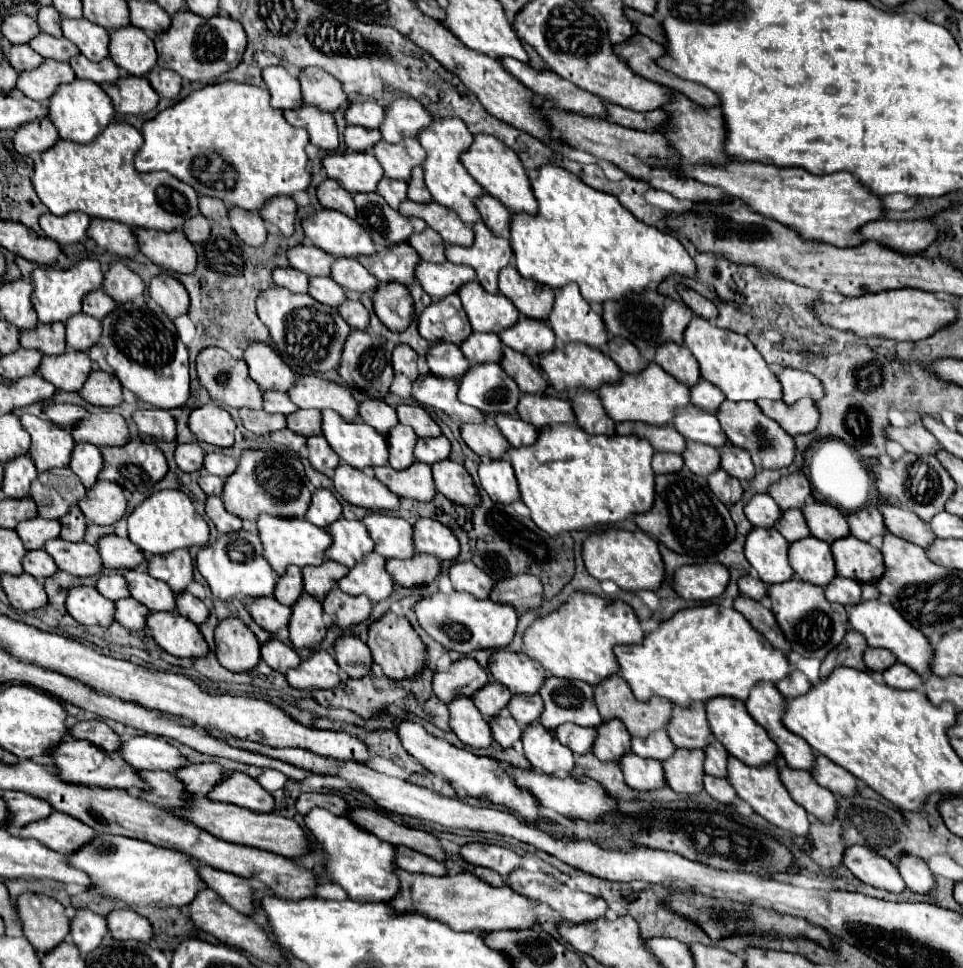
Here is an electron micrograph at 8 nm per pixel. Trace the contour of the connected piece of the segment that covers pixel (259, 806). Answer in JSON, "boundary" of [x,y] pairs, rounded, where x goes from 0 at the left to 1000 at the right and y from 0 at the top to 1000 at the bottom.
{"boundary":[[[239,796],[233,809],[226,809],[226,813],[222,813],[222,817],[218,817],[218,821],[214,823],[220,827],[243,830],[247,834],[272,840],[280,840],[285,836],[282,821],[276,815],[272,815],[260,801],[249,796]]]}

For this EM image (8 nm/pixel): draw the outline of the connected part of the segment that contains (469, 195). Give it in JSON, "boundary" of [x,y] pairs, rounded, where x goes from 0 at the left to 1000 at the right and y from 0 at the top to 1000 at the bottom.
{"boundary":[[[463,121],[463,123],[451,125],[444,133],[438,133],[434,139],[434,146],[438,148],[438,152],[444,158],[442,168],[440,168],[440,187],[442,187],[444,197],[449,199],[451,208],[461,212],[463,216],[476,220],[476,224],[486,235],[492,235],[492,230],[498,228],[494,206],[498,206],[505,197],[498,189],[494,189],[494,185],[490,185],[490,181],[484,177],[484,173],[478,166],[478,160],[482,160],[492,146],[490,137],[486,135],[486,131],[482,129],[480,123]]]}

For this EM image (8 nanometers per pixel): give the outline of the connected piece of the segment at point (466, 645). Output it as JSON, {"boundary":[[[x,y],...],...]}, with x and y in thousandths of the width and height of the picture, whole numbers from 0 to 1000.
{"boundary":[[[471,611],[469,615],[451,613],[447,617],[440,617],[430,625],[430,629],[432,629],[436,646],[447,658],[451,658],[463,670],[469,670],[482,677],[496,670],[528,668],[530,662],[534,660],[536,644],[538,644],[538,633],[534,631],[534,627],[513,623],[509,619],[498,621],[486,613],[476,613],[476,611]]]}

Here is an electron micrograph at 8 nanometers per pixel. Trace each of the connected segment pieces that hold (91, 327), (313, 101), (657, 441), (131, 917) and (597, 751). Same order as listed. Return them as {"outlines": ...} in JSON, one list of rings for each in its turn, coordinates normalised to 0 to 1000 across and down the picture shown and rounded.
{"outlines":[[[[77,325],[69,332],[69,356],[79,363],[93,363],[106,346],[106,336],[93,325]]],[[[330,69],[316,71],[312,75],[312,88],[314,88],[316,106],[330,111],[332,115],[347,117],[363,106],[355,86],[345,77],[341,77],[336,71]]],[[[640,437],[642,449],[663,449],[675,456],[679,466],[694,466],[694,468],[708,468],[712,464],[712,454],[704,449],[698,439],[690,441],[675,441],[671,437]]],[[[123,939],[116,941],[112,947],[114,966],[123,972],[147,972],[154,974],[158,970],[158,956],[152,947],[143,945],[137,939]]],[[[642,743],[627,745],[621,753],[621,763],[617,765],[615,778],[627,788],[642,788],[648,780],[656,778],[656,761],[650,755],[648,747]]]]}

